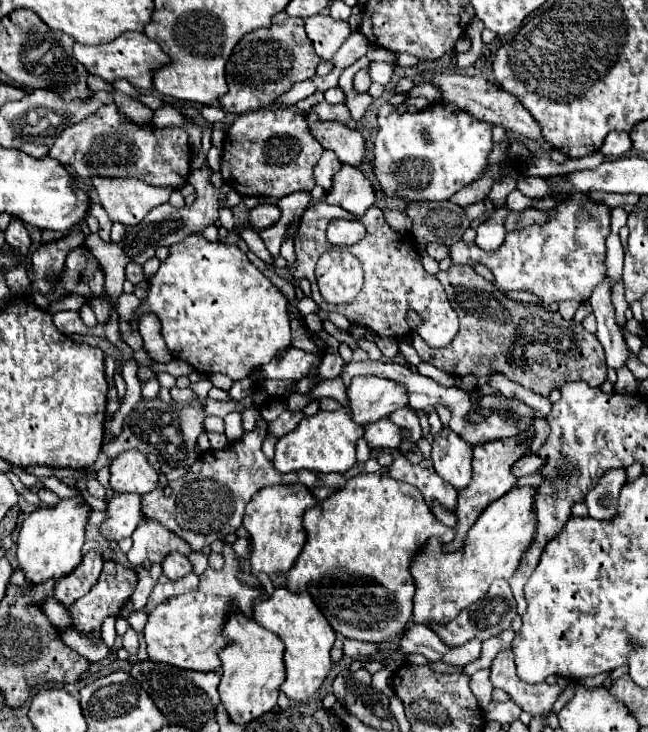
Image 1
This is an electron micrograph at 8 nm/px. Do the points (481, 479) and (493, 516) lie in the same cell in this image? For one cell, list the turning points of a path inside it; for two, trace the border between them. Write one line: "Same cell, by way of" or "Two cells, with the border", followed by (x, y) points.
Two cells, with the border (453, 553), (463, 547), (468, 531), (474, 526), (474, 523), (486, 510), (486, 507), (506, 496), (506, 493), (509, 493), (515, 486)

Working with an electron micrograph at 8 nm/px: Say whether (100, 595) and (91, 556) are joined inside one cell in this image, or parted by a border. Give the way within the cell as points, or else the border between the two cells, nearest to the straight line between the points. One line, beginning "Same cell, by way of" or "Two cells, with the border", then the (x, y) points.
Two cells, with the border (65, 606), (71, 605), (76, 599), (87, 595), (96, 586), (105, 558)

